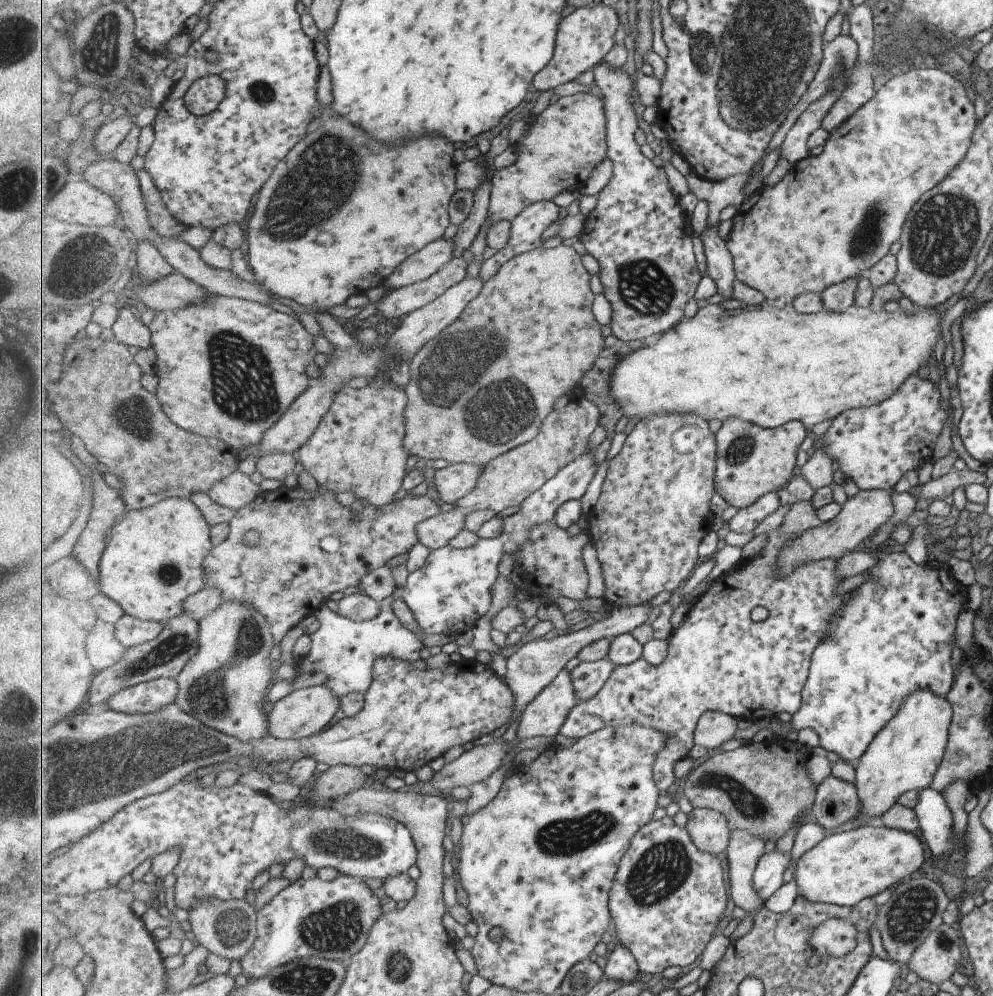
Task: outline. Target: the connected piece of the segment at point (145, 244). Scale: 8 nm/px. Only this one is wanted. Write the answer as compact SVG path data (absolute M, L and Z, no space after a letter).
M150 240L139 242L137 272L144 282L156 282L176 273L176 268L168 262L168 258L158 250L158 246Z

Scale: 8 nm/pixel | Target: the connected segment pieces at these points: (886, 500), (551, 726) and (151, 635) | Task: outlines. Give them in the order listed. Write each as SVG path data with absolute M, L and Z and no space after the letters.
M876 489L874 491L862 491L848 499L841 507L838 516L832 520L823 522L820 526L809 528L799 534L797 539L783 548L783 555L779 558L778 571L784 575L792 575L800 565L811 561L823 561L824 559L839 559L844 554L850 553L861 546L877 528L884 524L894 512L890 499L890 492Z
M566 668L542 694L528 706L517 736L520 738L550 738L561 734L564 724L579 704L576 678Z
M125 614L117 622L117 634L120 642L128 649L143 646L158 639L166 628L166 624L156 620L143 620Z

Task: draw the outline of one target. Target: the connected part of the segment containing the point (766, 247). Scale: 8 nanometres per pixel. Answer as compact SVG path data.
M912 68L906 72L896 74L885 82L875 92L867 103L864 103L850 118L830 132L823 145L823 152L817 156L807 156L789 171L789 173L774 187L762 188L751 198L745 198L739 204L739 211L734 220L734 229L727 243L735 258L737 278L764 293L767 303L776 308L786 308L794 304L795 300L804 293L820 293L832 285L841 283L853 277L864 277L881 258L890 252L890 246L900 240L902 229L912 207L920 197L942 182L949 172L952 172L966 156L972 142L972 135L977 127L974 113L974 103L968 99L962 84L934 68Z

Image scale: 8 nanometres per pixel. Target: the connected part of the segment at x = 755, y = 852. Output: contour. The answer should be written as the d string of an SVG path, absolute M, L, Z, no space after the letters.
M736 829L732 831L730 846L728 846L727 850L730 869L731 896L737 906L746 910L746 916L729 936L732 943L746 936L752 930L755 923L752 917L754 911L758 910L761 905L766 903L764 896L760 896L760 890L756 888L755 882L756 871L759 870L760 862L764 856L766 856L766 853L767 841L765 840L765 837L754 836L754 834L747 829Z

